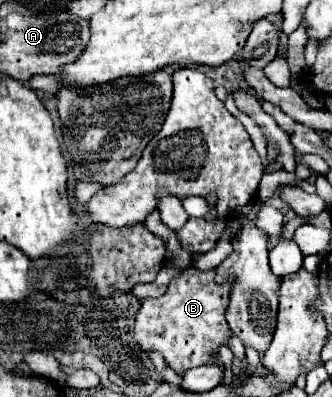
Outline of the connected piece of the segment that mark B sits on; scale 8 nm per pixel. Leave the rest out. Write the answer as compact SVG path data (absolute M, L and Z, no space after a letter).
M187 268L179 278L171 280L161 298L145 298L141 302L141 310L135 318L135 340L145 352L159 350L167 364L179 374L201 364L219 364L213 356L221 344L227 344L231 334L225 320L229 290L231 282L223 286L215 284L215 270L201 272Z

